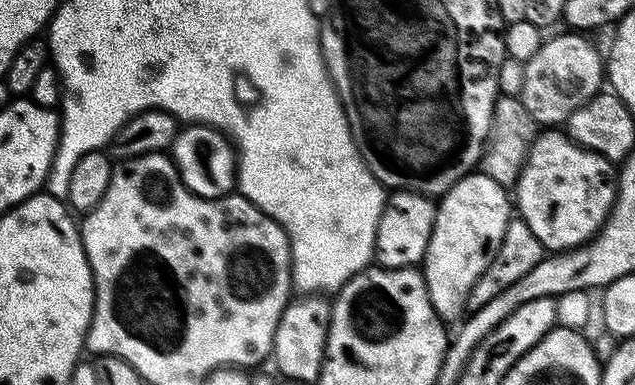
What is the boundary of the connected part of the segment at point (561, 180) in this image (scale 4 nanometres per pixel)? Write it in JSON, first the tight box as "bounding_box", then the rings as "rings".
{"bounding_box":[515,128,617,252],"rings":[[[557,128],[546,129],[533,139],[529,155],[525,157],[525,166],[521,169],[521,175],[517,177],[515,210],[525,221],[527,228],[531,228],[535,236],[539,236],[546,251],[568,252],[577,249],[578,246],[584,246],[586,242],[597,237],[613,210],[615,199],[617,183],[614,163],[571,141],[568,134]]]}

